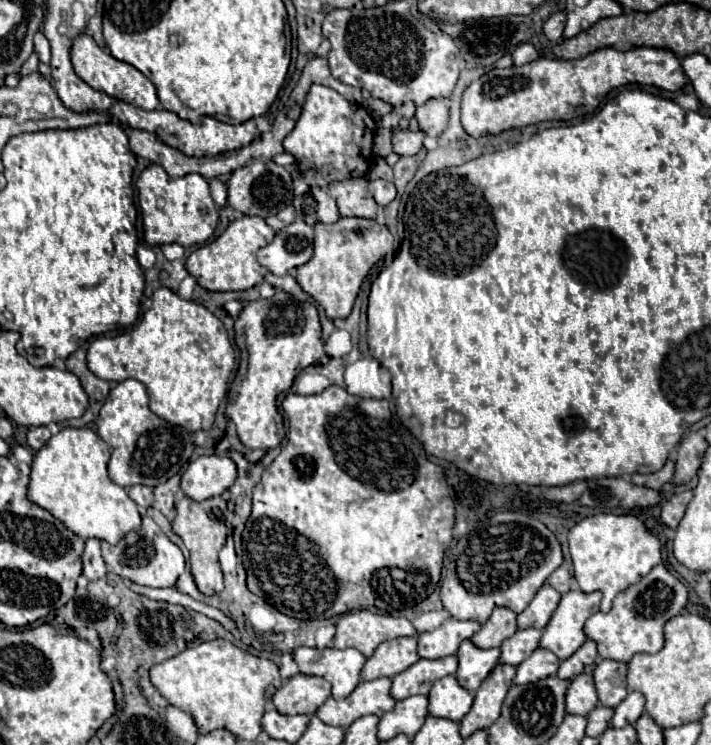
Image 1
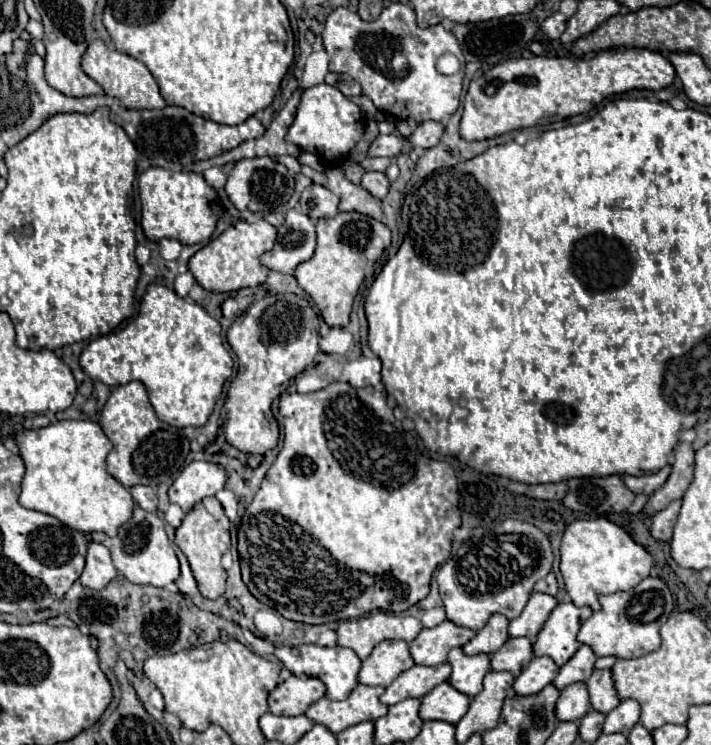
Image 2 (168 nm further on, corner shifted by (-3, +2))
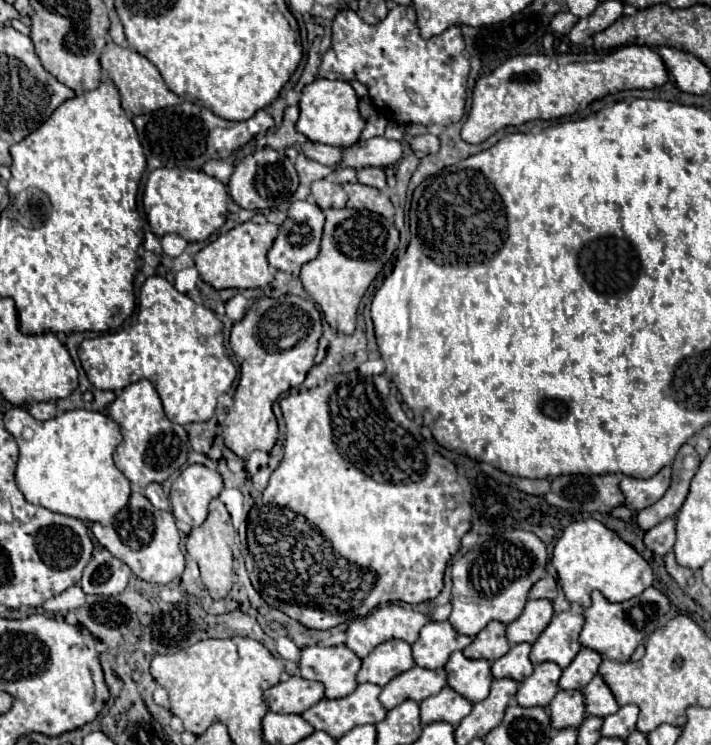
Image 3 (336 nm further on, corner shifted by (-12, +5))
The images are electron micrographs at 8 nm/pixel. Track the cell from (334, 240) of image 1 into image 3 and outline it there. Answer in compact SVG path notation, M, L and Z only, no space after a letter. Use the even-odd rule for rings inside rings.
M342 208L324 210L326 224L320 244L320 254L302 266L300 280L308 296L322 308L322 314L332 330L352 334L360 300L384 264L398 248L398 230L392 220L370 210Z

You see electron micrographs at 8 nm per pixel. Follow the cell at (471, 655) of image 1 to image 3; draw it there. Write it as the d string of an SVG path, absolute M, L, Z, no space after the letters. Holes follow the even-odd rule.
M454 652L448 658L444 670L448 676L448 686L472 704L488 696L492 674L486 660L470 660L462 652Z

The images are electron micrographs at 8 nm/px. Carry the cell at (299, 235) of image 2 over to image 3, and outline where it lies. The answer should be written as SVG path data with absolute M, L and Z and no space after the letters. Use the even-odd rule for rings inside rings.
M298 200L288 208L288 218L278 230L278 236L274 244L268 250L268 264L288 272L296 274L302 264L314 260L320 250L320 236L322 236L322 226L324 226L324 212L312 202L312 200Z

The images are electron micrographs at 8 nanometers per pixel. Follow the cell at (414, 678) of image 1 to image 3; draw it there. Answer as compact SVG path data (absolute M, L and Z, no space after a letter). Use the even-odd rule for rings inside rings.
M414 666L396 678L392 678L380 694L380 702L386 710L392 710L404 700L422 702L428 696L438 694L446 686L446 672L444 668L438 670L426 670L420 666Z

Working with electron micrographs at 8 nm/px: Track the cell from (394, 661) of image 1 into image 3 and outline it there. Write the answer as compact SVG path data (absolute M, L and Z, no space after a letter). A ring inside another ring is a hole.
M390 640L372 650L362 660L362 668L356 674L356 680L386 686L394 676L410 670L414 666L410 644L404 640Z

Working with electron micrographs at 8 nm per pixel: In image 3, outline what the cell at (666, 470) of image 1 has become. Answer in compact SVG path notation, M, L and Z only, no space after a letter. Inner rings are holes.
M670 466L662 468L656 476L648 480L638 480L630 476L624 476L620 480L620 490L624 494L624 506L634 512L640 512L652 506L654 502L658 502L668 490L668 486L670 486Z

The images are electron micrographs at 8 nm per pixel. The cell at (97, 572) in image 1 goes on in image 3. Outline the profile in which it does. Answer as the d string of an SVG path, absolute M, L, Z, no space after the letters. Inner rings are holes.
M100 548L94 552L92 560L84 568L84 576L80 580L80 588L86 594L96 596L114 596L120 594L128 580L132 570L118 558L114 558L108 550Z

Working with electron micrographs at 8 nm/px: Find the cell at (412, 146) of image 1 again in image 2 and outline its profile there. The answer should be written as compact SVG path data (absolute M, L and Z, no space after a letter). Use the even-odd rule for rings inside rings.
M379 135L371 147L369 147L369 157L397 157L401 153L403 139L397 135Z

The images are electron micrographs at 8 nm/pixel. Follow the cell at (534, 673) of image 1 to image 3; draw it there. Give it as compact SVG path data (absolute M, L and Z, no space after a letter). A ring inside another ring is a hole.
M542 662L542 664L534 666L532 676L520 684L516 702L524 708L548 706L558 692L560 674L562 674L562 670L554 662Z

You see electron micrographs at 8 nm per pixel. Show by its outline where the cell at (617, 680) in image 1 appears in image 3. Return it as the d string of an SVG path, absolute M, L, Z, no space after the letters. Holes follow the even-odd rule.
M596 674L592 678L592 682L588 682L588 686L582 688L584 694L584 704L586 704L586 712L598 718L606 718L610 714L618 712L618 702L612 696L610 688L604 684L604 680L600 678L600 674Z

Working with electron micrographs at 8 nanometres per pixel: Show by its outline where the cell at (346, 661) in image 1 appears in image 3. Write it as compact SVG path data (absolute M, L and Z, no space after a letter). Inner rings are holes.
M308 646L302 648L300 674L306 680L322 682L326 698L344 698L358 686L356 672L360 658L346 646Z

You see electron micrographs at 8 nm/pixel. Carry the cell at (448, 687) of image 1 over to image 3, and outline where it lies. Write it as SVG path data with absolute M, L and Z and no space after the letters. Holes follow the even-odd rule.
M444 686L436 696L426 698L420 702L420 722L422 726L432 722L448 722L452 726L458 726L464 716L468 716L472 710L472 704L456 694L450 686Z

